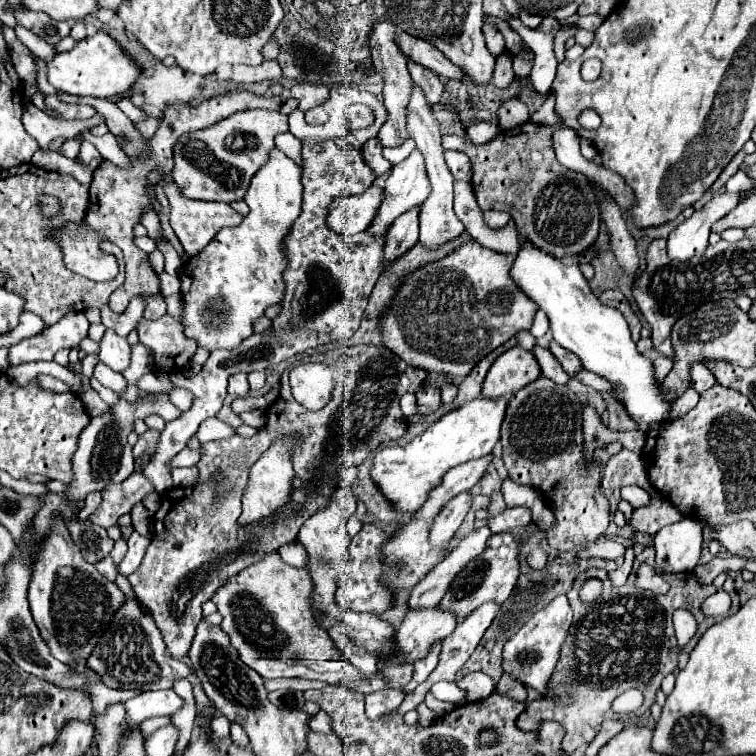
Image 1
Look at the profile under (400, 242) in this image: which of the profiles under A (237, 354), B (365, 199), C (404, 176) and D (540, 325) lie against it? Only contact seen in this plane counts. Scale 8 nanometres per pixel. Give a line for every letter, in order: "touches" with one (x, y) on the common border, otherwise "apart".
A: touches (383, 250)
B: apart
C: touches (399, 216)
D: apart

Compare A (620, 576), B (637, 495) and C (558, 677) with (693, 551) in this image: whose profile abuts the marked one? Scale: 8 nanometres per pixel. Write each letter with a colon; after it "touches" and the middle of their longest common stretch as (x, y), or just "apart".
A: apart
B: apart
C: touches (677, 573)

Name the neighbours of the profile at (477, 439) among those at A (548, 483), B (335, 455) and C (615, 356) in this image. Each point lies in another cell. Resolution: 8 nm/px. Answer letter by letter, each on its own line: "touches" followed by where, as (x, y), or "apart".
A: touches (503, 419)
B: touches (383, 446)
C: apart

